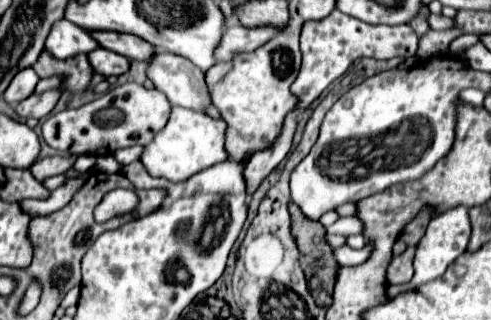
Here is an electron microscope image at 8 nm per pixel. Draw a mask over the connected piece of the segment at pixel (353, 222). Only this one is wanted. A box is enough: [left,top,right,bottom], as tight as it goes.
[328,217,362,235]

